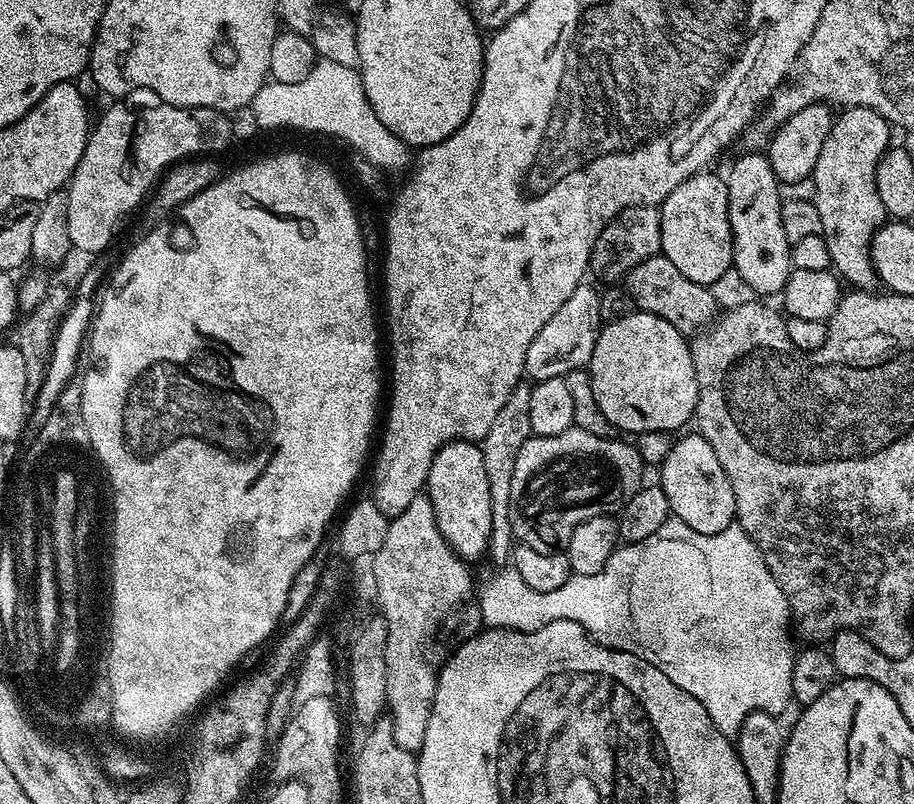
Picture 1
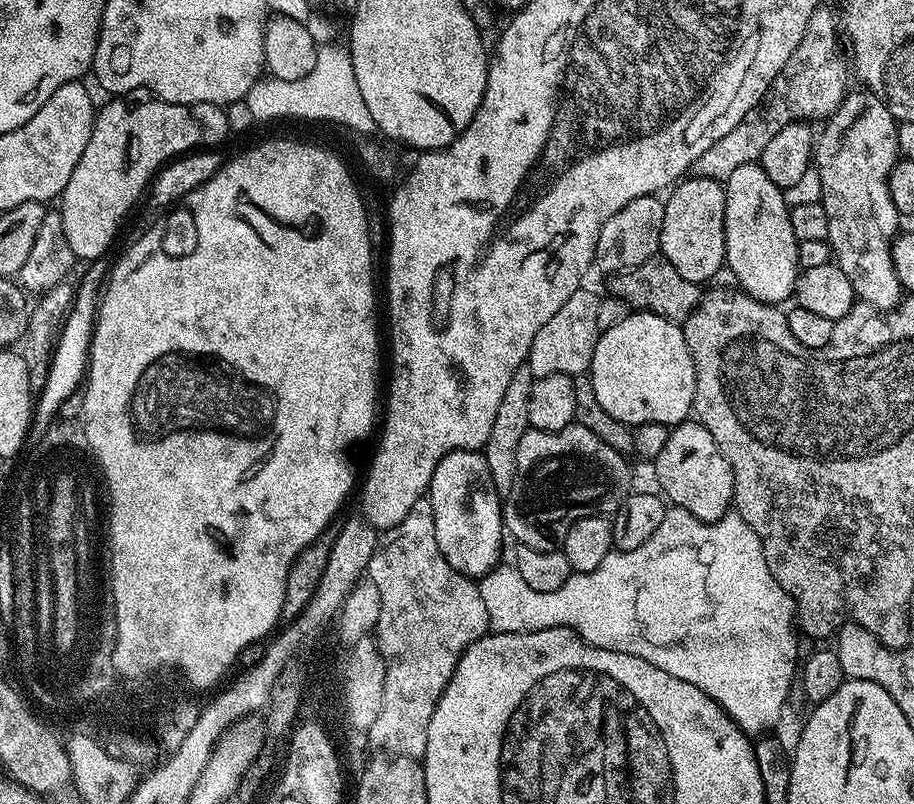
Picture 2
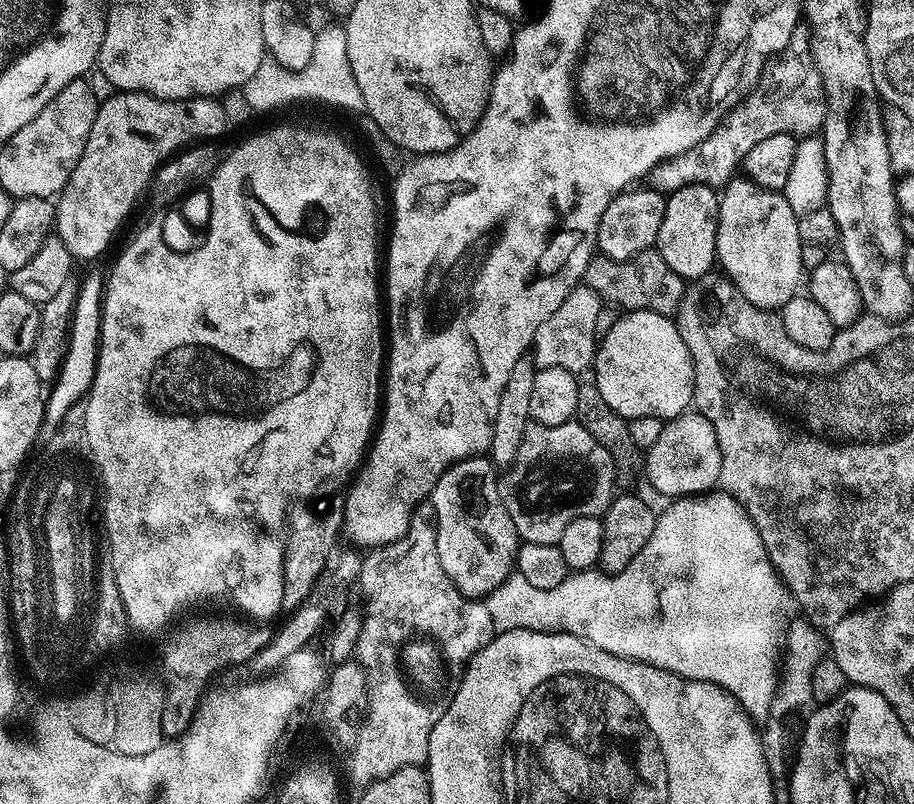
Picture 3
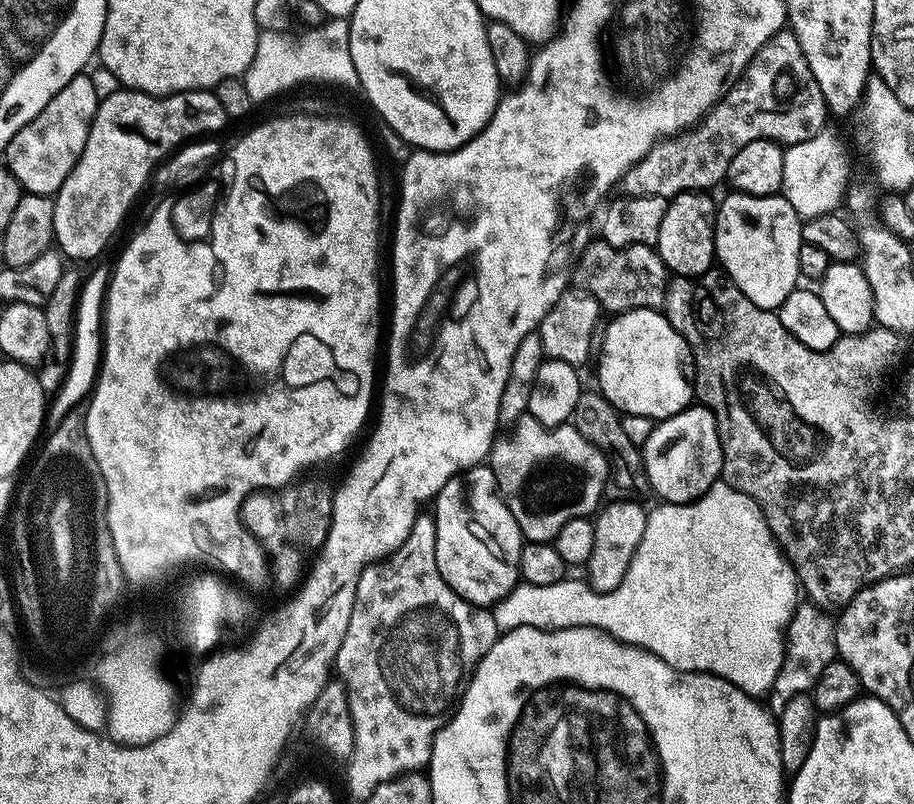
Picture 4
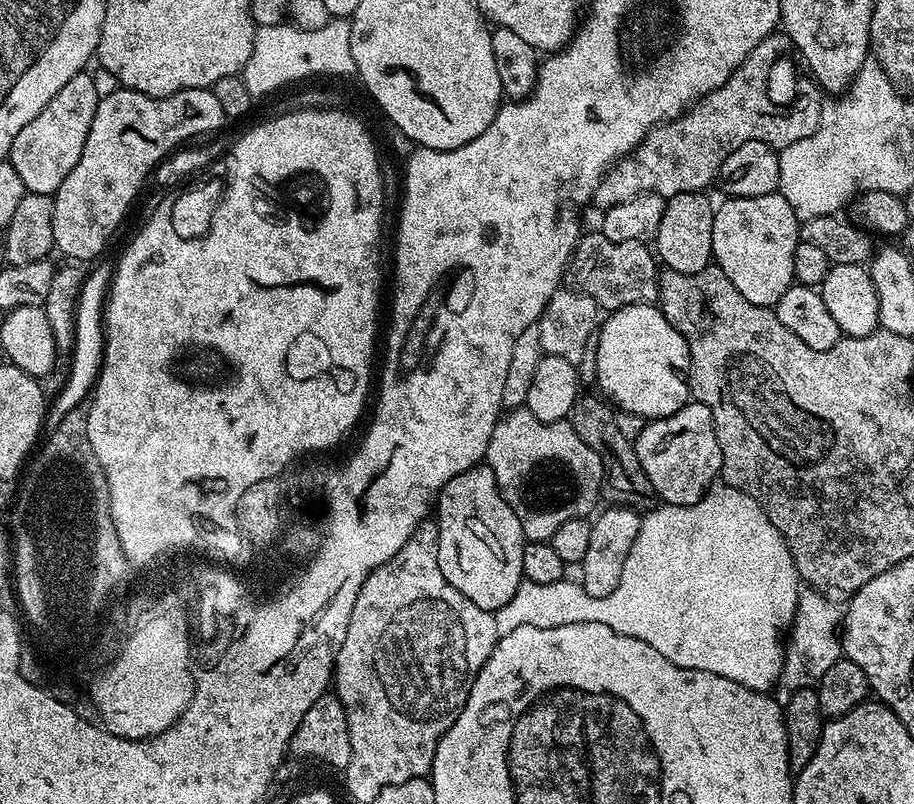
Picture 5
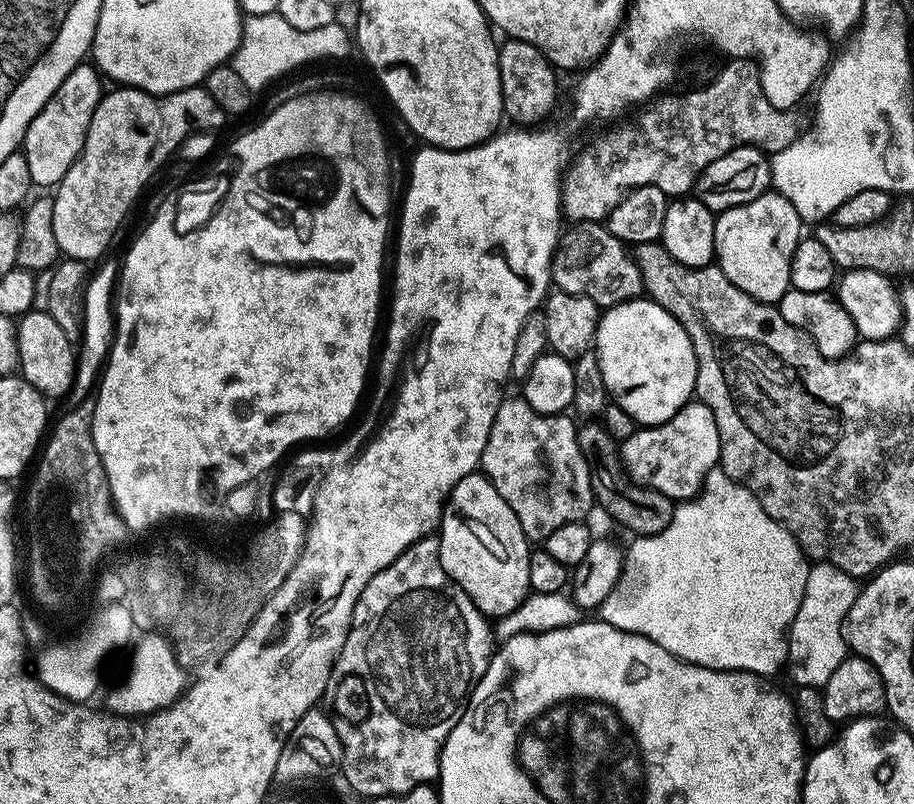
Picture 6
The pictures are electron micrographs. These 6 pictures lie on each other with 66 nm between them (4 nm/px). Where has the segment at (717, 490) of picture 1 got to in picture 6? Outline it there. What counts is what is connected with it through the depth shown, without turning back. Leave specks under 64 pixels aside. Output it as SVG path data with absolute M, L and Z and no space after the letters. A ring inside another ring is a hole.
M689 402L665 424L637 427L633 436L623 441L622 461L628 475L635 483L660 491L673 502L692 499L703 488L706 474L710 474L710 470L720 463L720 439L714 414L710 414L710 410L702 403Z

